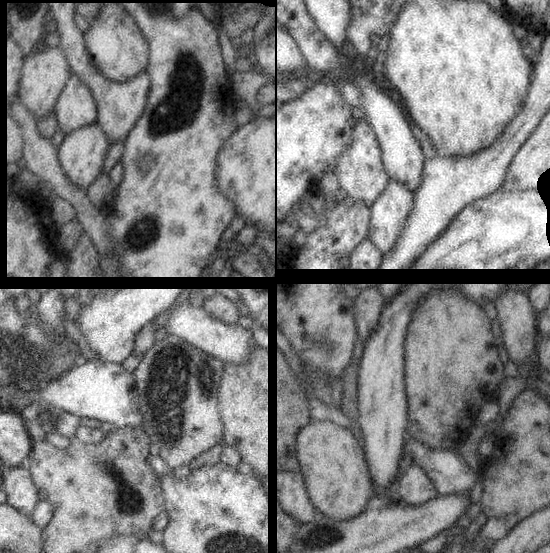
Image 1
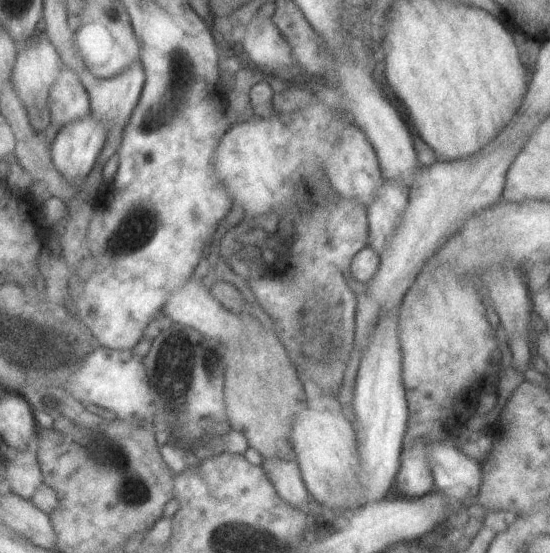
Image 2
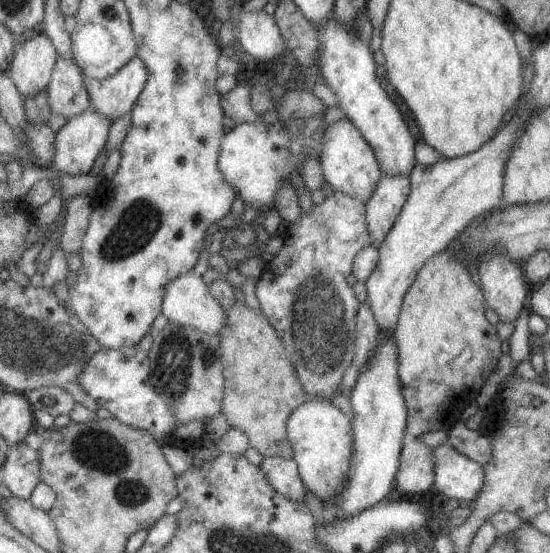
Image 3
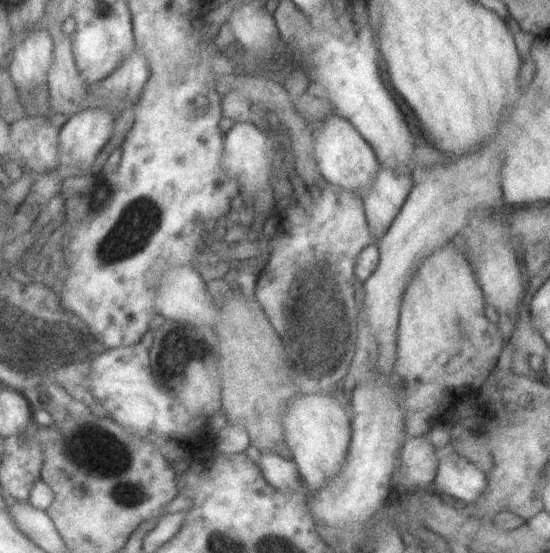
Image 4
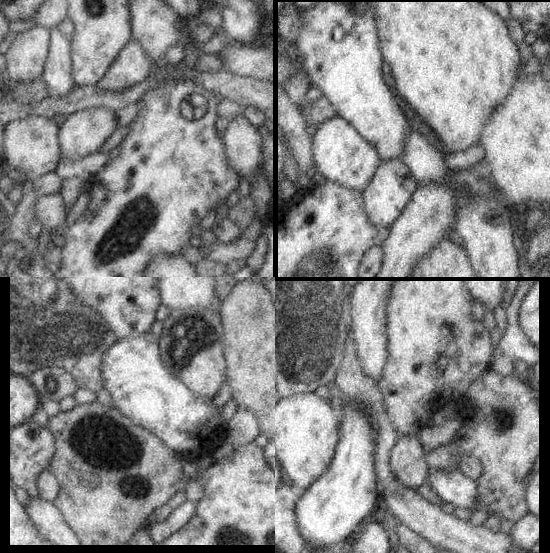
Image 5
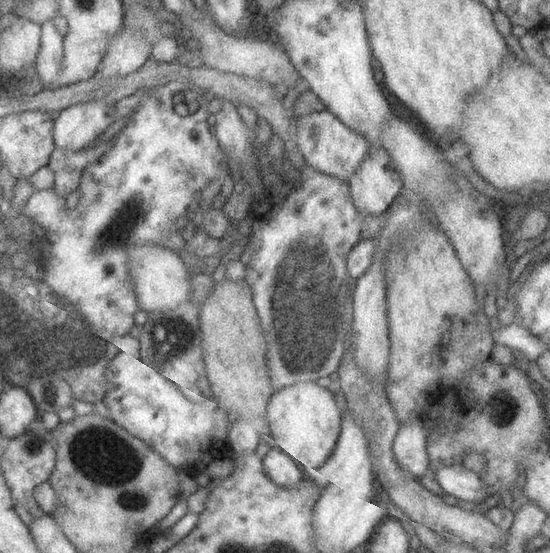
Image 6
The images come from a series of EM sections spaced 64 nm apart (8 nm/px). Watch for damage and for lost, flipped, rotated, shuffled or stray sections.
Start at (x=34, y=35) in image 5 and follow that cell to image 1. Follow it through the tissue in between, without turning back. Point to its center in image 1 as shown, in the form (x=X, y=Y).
(x=45, y=73)

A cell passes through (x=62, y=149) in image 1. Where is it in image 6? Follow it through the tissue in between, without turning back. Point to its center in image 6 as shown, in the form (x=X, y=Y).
(x=76, y=126)

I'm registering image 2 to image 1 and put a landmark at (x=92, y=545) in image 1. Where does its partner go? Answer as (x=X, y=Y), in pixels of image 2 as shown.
(x=99, y=533)

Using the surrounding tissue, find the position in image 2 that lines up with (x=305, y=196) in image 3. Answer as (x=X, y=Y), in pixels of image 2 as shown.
(x=305, y=196)

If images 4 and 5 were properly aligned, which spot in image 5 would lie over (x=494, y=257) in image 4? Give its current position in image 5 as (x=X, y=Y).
(x=496, y=259)

